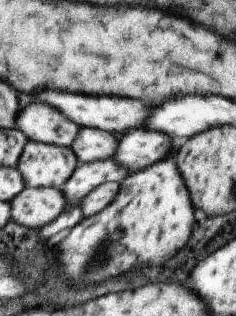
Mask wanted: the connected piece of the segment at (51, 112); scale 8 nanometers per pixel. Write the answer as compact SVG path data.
M41 100L21 109L16 127L28 140L58 146L71 146L81 129L78 123L64 116L56 107Z

